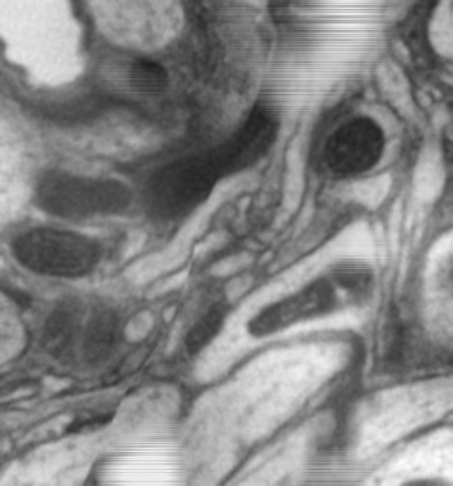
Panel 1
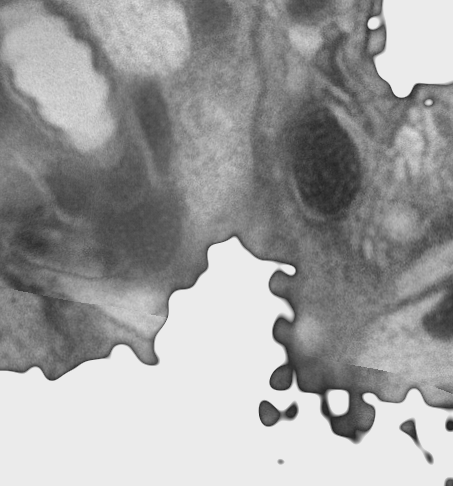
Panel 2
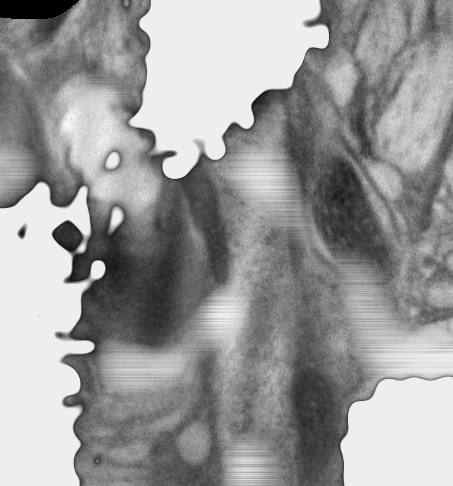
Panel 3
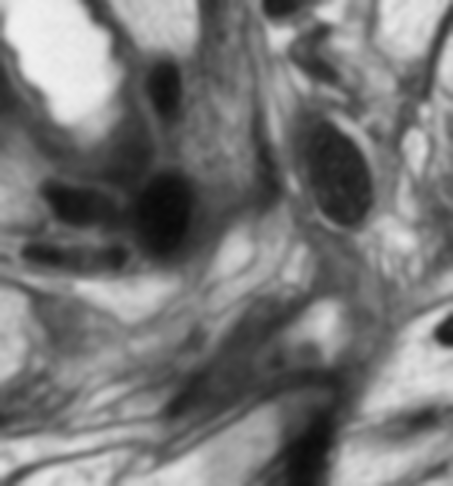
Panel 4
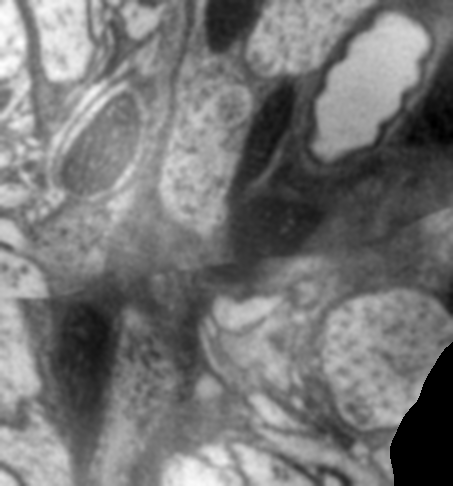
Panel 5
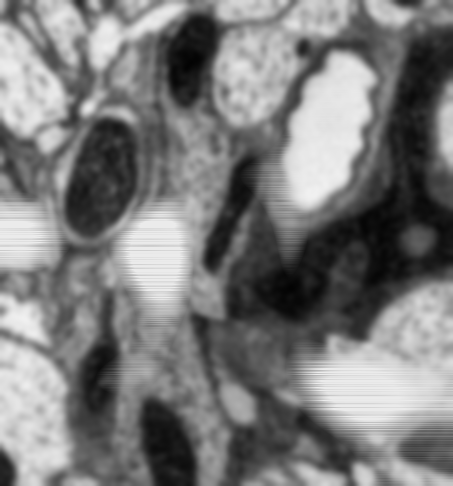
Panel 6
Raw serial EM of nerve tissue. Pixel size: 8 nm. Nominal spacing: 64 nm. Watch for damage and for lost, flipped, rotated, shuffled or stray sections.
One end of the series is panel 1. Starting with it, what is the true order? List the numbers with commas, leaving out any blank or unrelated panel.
1, 4, 2, 5, 3, 6

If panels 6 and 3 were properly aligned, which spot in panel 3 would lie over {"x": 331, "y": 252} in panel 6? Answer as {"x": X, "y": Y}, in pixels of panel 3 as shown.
{"x": 113, "y": 280}

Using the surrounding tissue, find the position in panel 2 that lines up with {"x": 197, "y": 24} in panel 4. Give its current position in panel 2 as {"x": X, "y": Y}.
{"x": 183, "y": 32}

